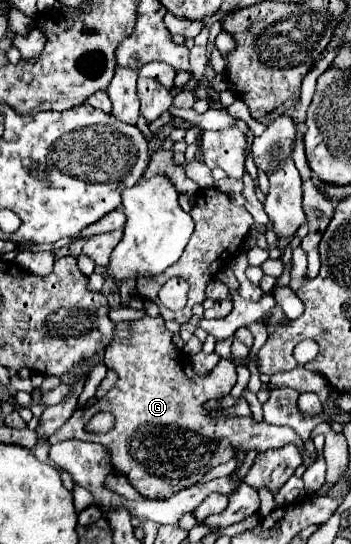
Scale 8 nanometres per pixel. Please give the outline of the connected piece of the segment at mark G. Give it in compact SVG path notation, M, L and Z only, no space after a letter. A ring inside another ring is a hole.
M145 314L139 320L117 322L117 336L113 336L113 344L105 348L105 364L117 374L117 382L95 408L109 410L115 416L113 430L93 436L83 430L89 418L69 418L53 436L49 436L49 442L57 444L77 438L103 444L111 454L113 470L121 472L143 498L167 500L171 494L191 488L211 468L227 462L239 450L263 452L285 444L297 444L305 466L311 466L317 460L317 454L305 452L305 442L289 426L257 424L251 416L215 418L213 410L207 410L205 404L229 396L237 382L235 364L221 358L207 376L197 376L189 358L175 348L173 334L165 328L161 316L153 318Z

